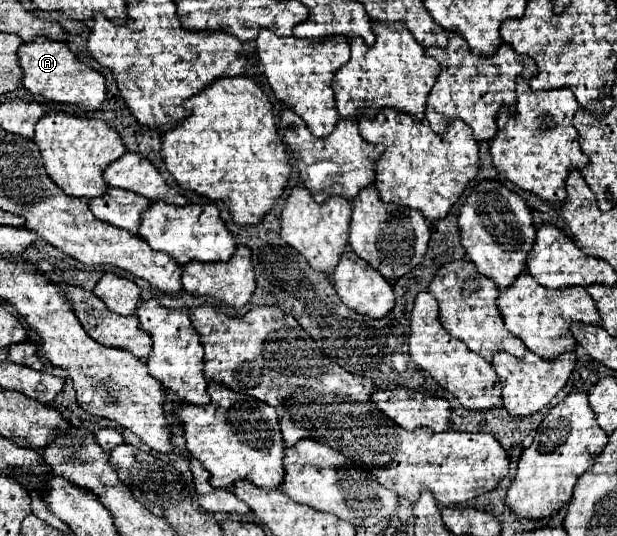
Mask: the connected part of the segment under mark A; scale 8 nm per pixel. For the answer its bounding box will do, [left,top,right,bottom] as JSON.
[19,39,107,111]

